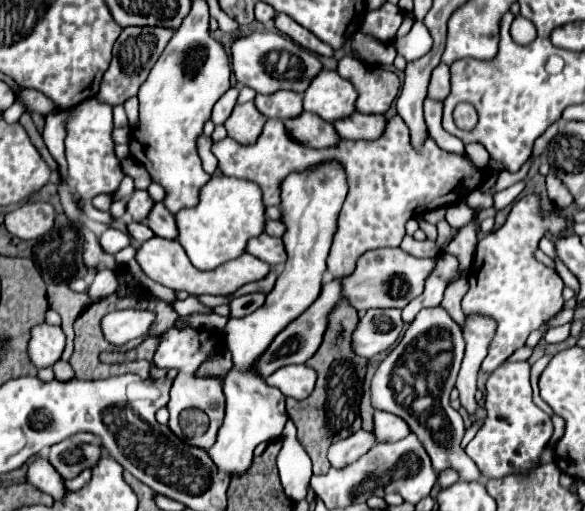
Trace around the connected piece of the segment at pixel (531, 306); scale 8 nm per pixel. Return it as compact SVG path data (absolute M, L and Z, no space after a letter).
M528 194L514 204L508 220L500 230L486 234L478 242L468 274L470 290L462 300L462 310L480 310L482 314L496 318L498 322L496 336L488 348L488 356L482 362L484 372L494 372L518 348L524 346L526 338L536 328L540 328L562 310L564 282L554 268L542 266L542 262L534 258L534 252L538 250L538 242L544 238L546 232L562 236L566 224L568 222L562 214L554 210L542 212L538 194Z

